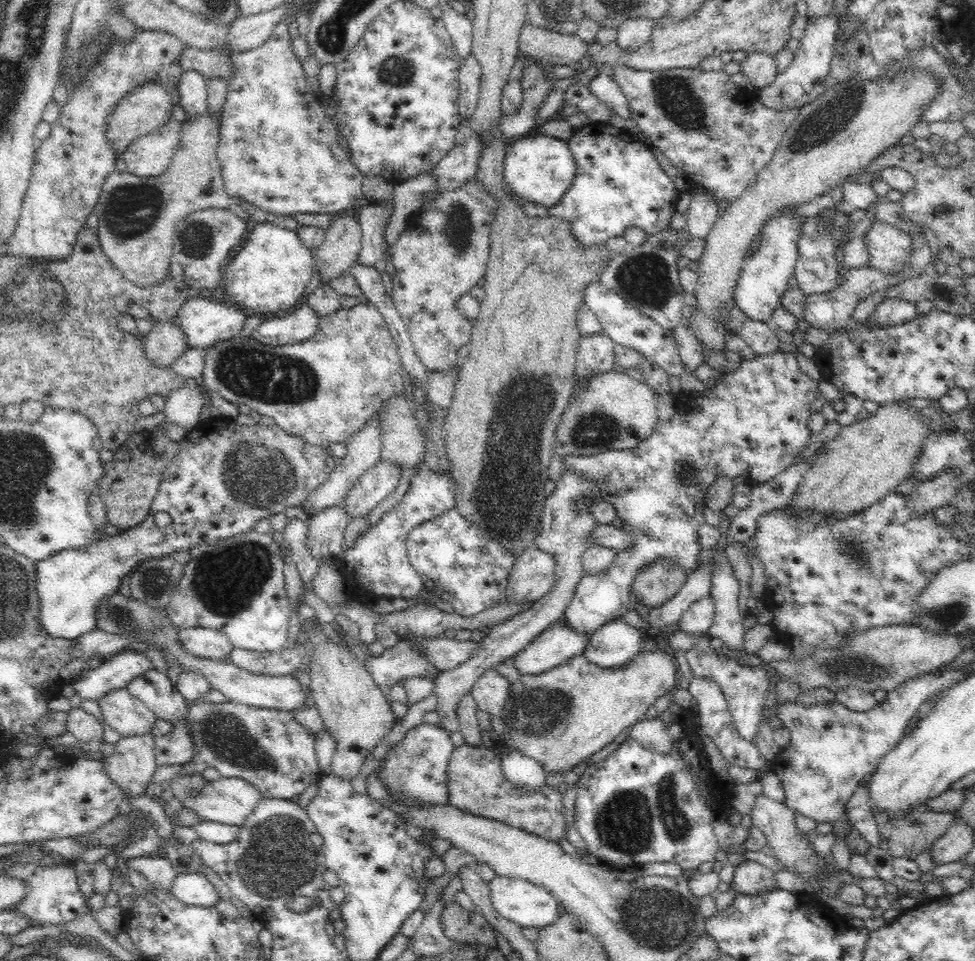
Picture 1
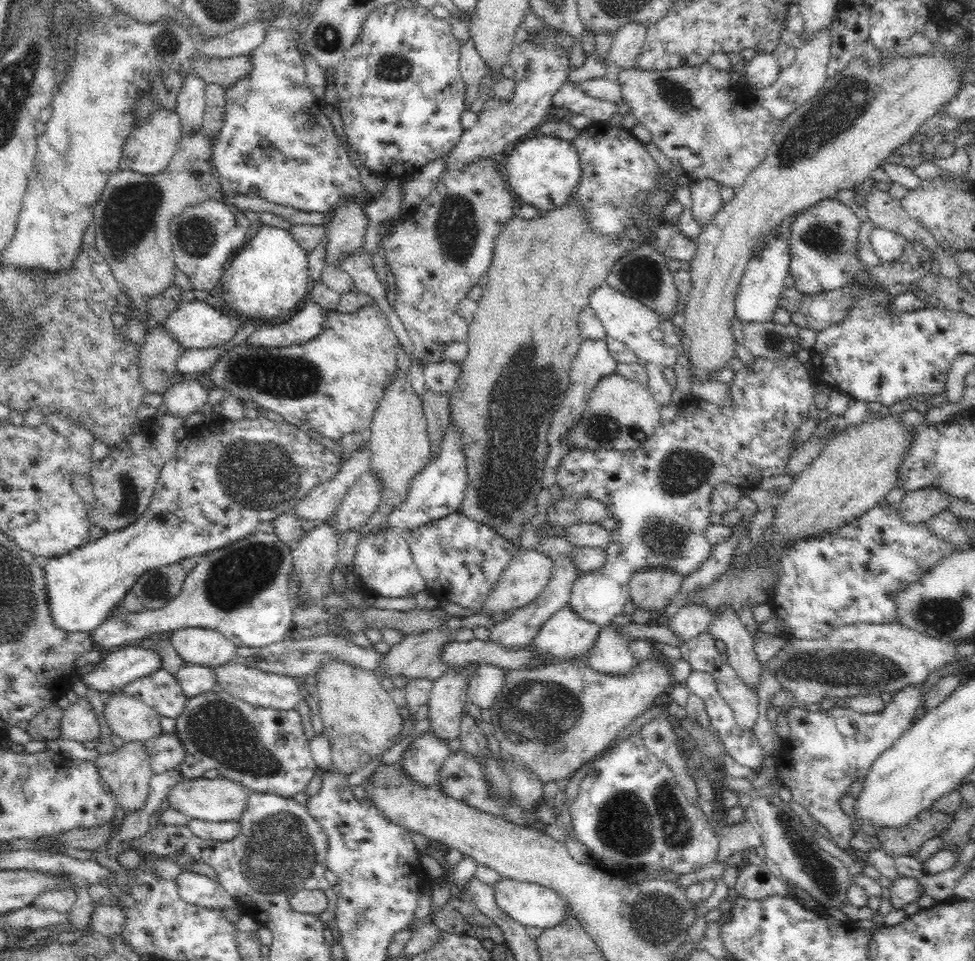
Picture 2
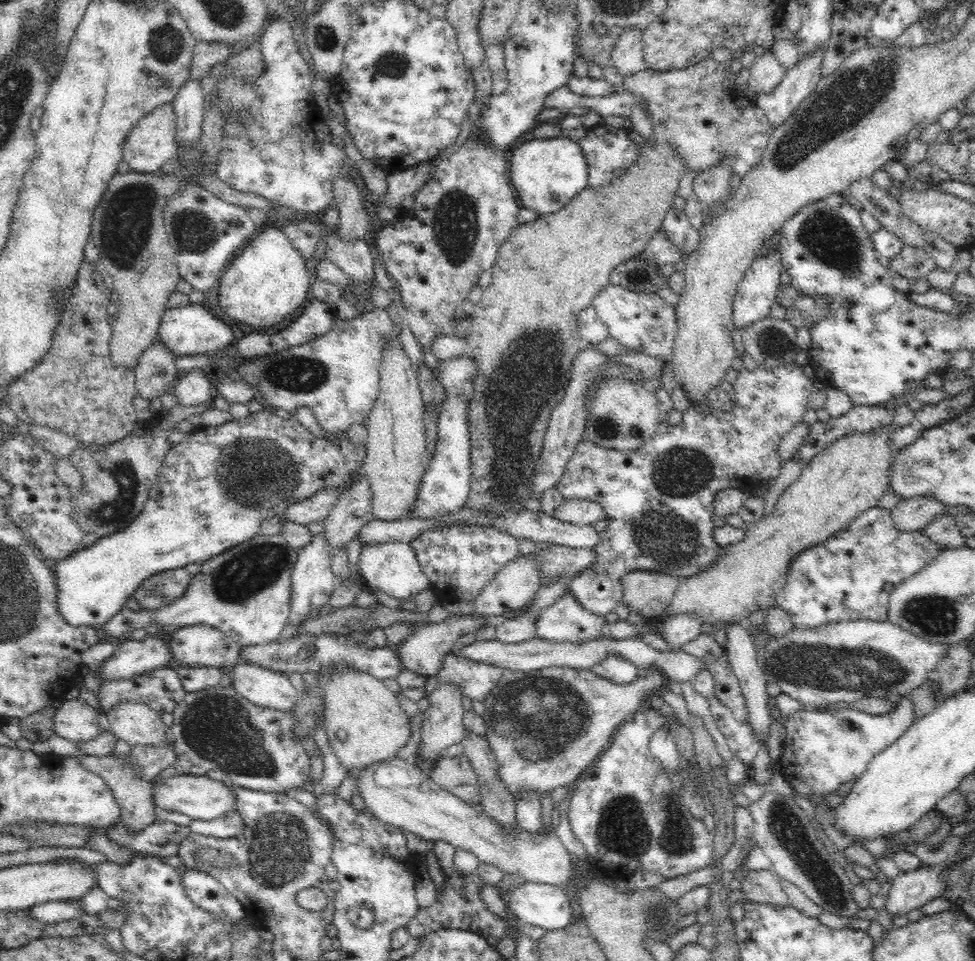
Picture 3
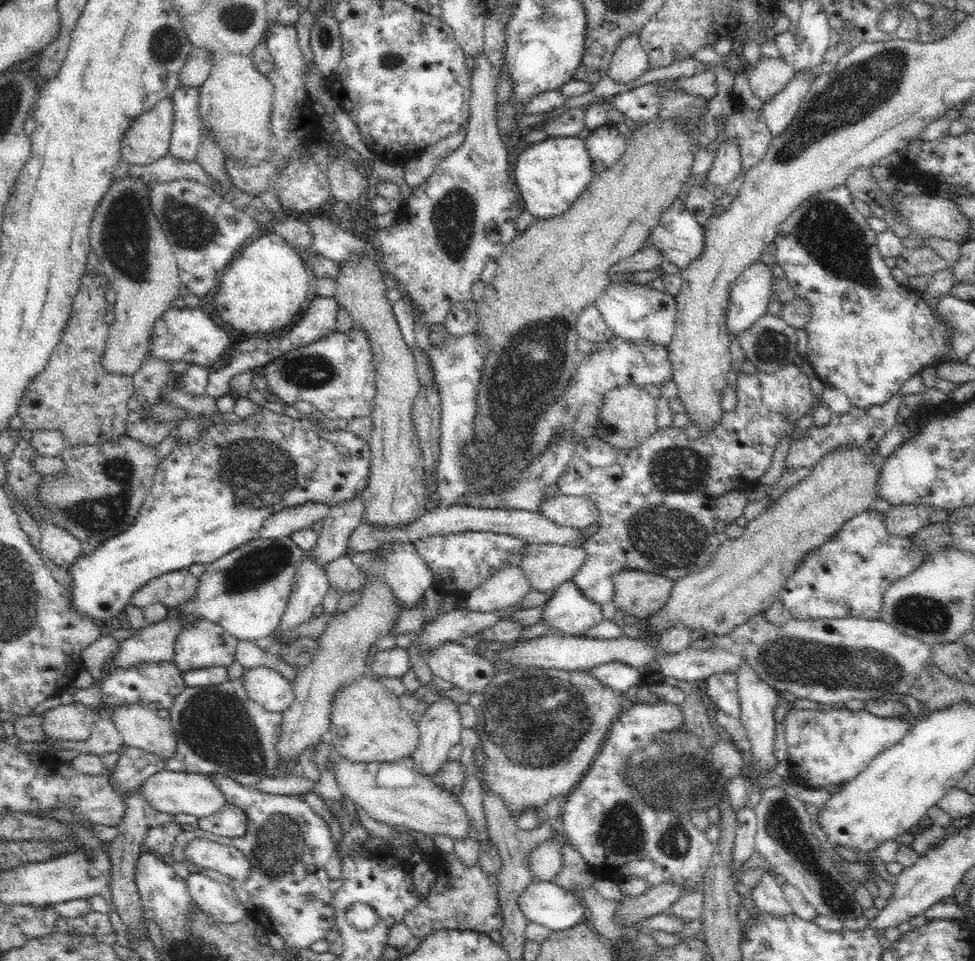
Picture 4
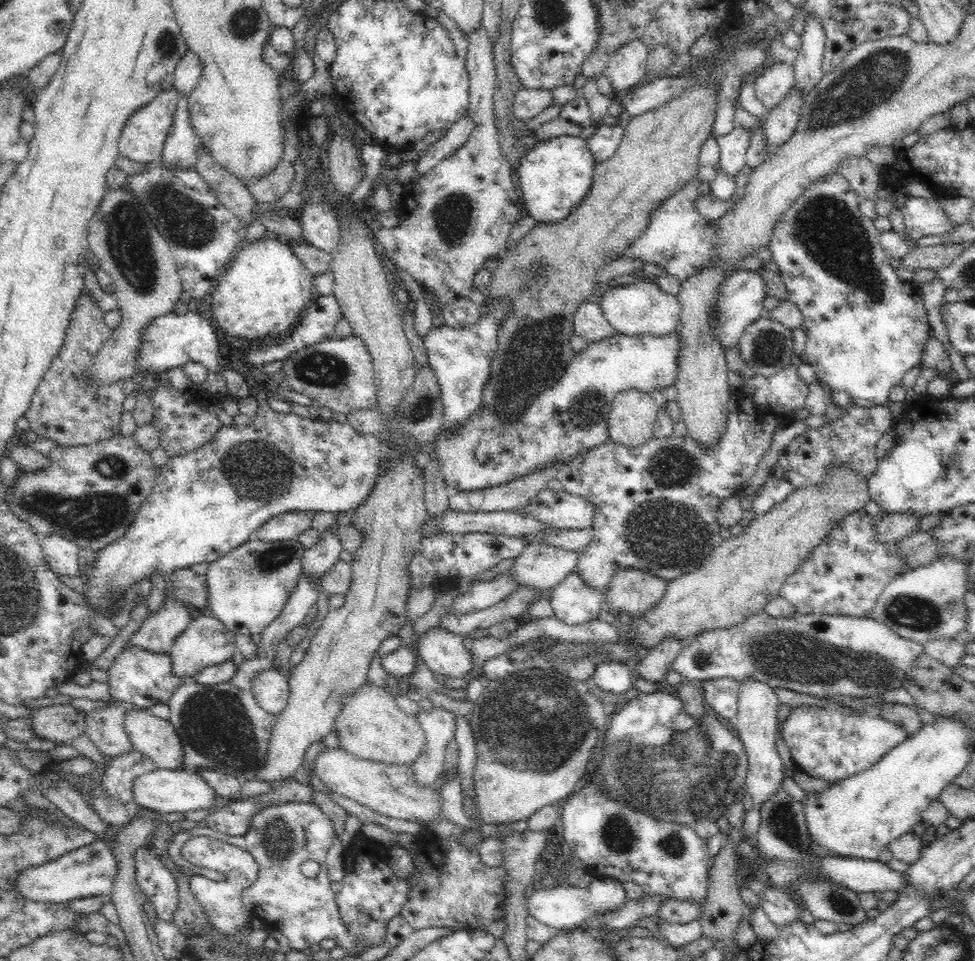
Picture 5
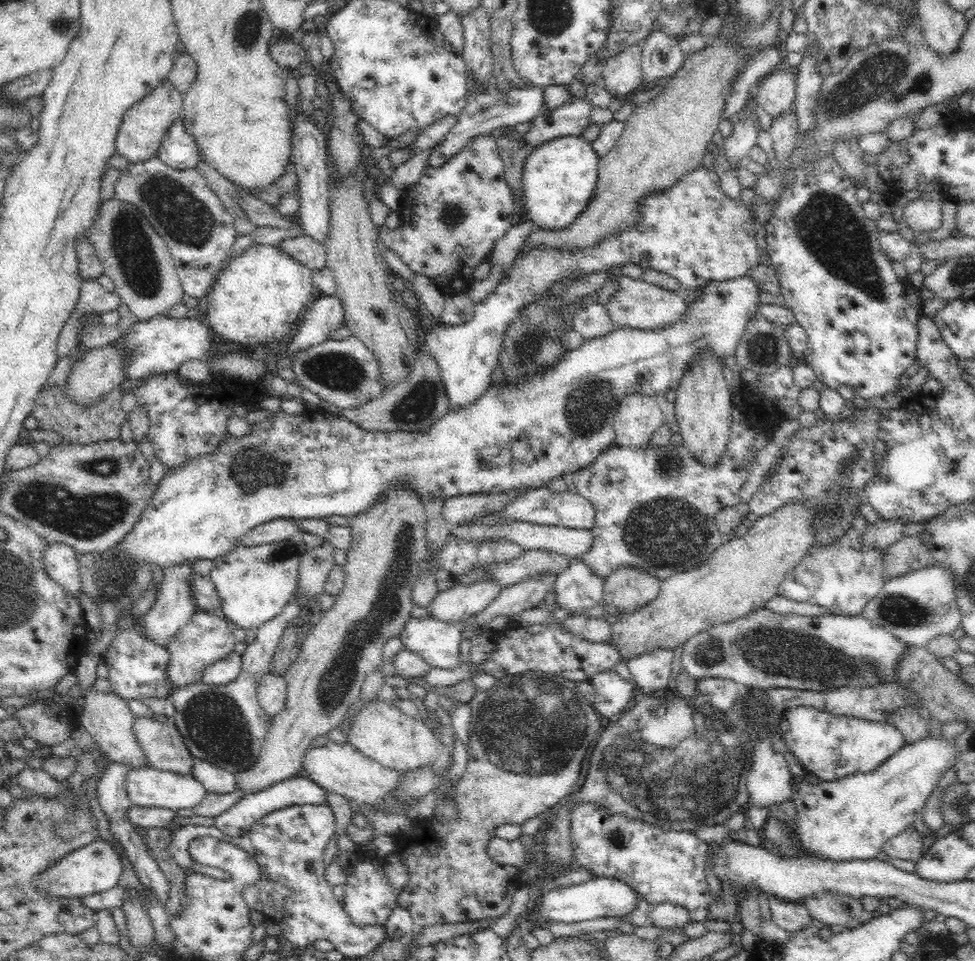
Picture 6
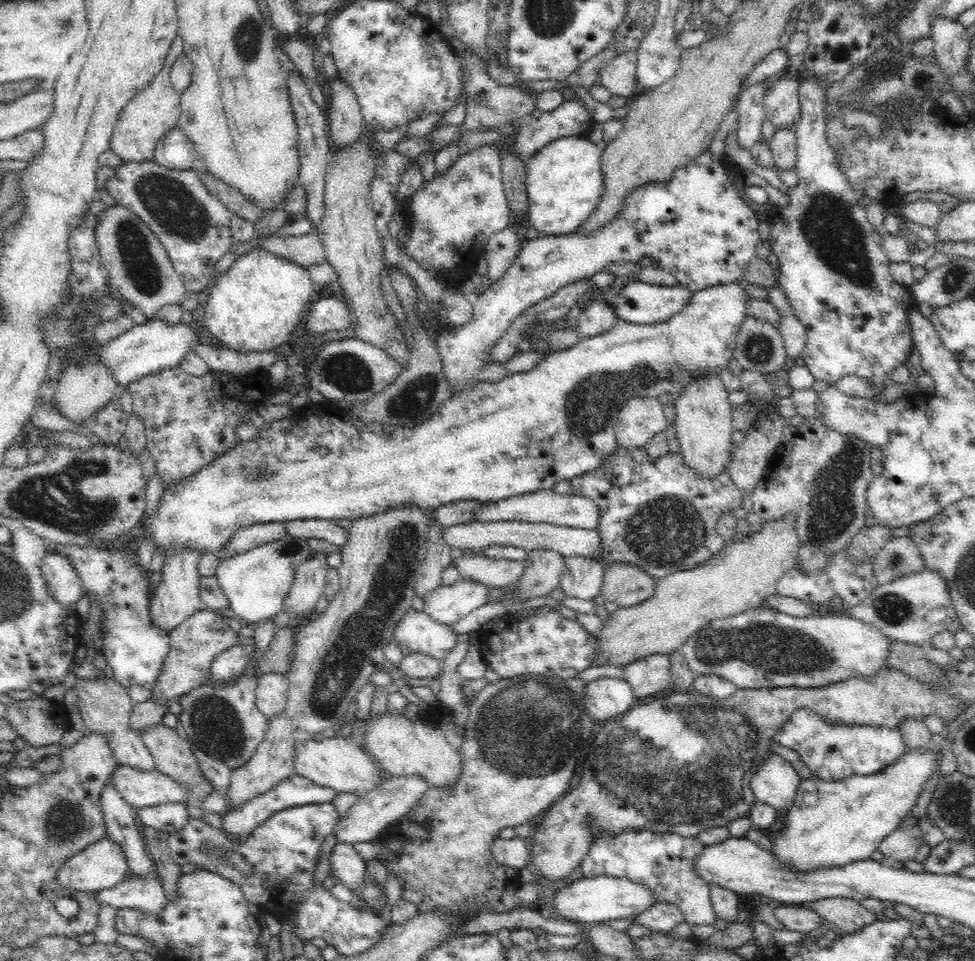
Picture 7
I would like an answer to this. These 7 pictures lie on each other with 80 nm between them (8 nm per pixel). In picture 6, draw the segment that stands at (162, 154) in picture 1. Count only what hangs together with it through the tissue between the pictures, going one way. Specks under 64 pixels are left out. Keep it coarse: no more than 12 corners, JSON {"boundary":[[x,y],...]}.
{"boundary":[[170,81],[124,115],[117,153],[132,163],[156,157],[181,116]]}

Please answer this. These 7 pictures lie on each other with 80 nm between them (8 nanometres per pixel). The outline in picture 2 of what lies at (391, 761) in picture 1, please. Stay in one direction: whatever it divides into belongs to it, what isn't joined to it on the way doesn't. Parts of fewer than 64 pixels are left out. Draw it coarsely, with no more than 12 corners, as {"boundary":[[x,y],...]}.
{"boundary":[[428,730],[405,749],[401,765],[417,786],[441,790],[439,769],[452,754]]}

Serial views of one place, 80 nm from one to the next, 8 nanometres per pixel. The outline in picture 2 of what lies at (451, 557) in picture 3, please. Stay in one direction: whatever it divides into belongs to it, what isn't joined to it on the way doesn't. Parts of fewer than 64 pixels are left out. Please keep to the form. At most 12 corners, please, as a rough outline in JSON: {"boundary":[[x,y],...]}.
{"boundary":[[459,512],[406,539],[425,590],[482,610],[520,548]]}

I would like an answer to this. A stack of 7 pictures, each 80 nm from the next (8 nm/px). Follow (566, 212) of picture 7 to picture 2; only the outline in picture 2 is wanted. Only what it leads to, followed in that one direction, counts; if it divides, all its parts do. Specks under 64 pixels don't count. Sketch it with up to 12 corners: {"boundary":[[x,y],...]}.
{"boundary":[[528,138],[507,150],[518,201],[566,205],[580,180],[571,141]]}

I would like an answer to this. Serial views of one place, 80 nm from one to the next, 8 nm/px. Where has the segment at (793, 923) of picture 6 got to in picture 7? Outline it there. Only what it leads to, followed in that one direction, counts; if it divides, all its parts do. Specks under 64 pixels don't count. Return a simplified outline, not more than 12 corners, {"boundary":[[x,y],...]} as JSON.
{"boundary":[[806,906],[773,907],[786,930],[816,932],[822,917]]}

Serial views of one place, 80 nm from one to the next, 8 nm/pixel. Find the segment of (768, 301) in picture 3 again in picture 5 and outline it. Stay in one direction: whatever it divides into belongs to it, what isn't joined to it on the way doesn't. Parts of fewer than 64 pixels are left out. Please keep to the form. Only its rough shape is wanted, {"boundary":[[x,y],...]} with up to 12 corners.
{"boundary":[[760,269],[719,288],[715,334],[726,350],[765,314]]}

